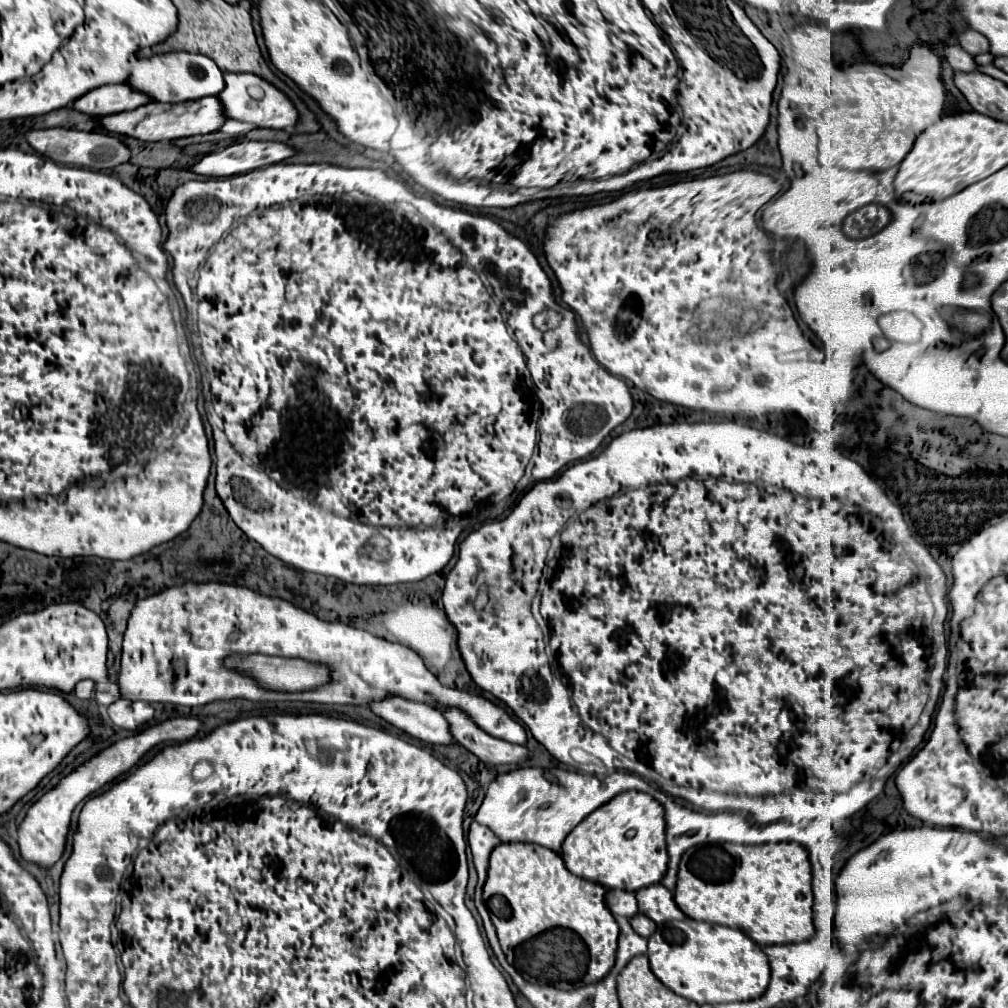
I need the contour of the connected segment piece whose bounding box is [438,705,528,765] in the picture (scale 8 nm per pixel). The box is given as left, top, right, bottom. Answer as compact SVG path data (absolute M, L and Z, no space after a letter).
M438 707L444 719L448 721L454 741L474 753L486 765L510 765L528 759L528 749L524 745L514 745L502 739L496 739L482 731L462 709L458 707Z

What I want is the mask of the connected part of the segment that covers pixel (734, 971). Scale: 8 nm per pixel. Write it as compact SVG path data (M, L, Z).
M684 919L684 921L670 921L658 925L654 935L648 937L648 959L652 973L674 993L704 1005L704 1003L730 1003L730 1001L748 1001L762 995L770 981L770 967L764 951L744 933L724 925L710 925L704 921Z

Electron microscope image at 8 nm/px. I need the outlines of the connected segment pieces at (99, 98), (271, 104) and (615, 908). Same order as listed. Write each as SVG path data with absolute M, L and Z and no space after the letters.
M120 83L120 85L106 85L94 91L88 91L86 95L82 95L82 99L76 99L72 107L76 111L96 117L96 115L112 115L112 113L128 111L150 101L152 99L148 99L146 95L140 95L132 91L128 85Z
M226 73L224 75L226 87L216 95L222 99L222 111L226 111L228 119L252 123L256 127L268 127L268 129L290 129L298 121L298 111L290 103L290 99L278 91L268 81L252 75L252 73Z
M610 889L606 893L606 905L614 915L622 915L622 917L634 917L638 913L638 903L634 893L630 891L614 891Z

